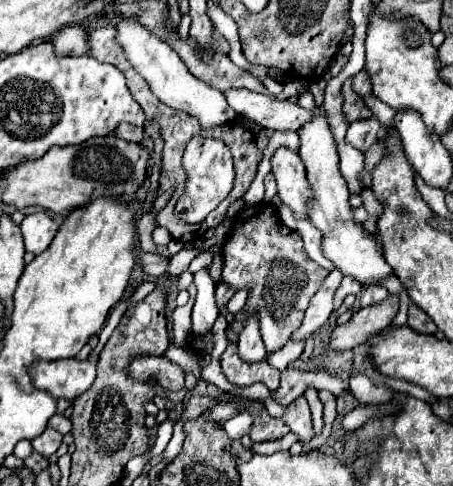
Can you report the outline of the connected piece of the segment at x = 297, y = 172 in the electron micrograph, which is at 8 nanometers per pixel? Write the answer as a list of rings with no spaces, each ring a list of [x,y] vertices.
[[[281,147],[275,151],[271,167],[283,205],[293,211],[295,219],[309,219],[309,199],[313,199],[313,191],[309,187],[301,157],[291,149]]]

